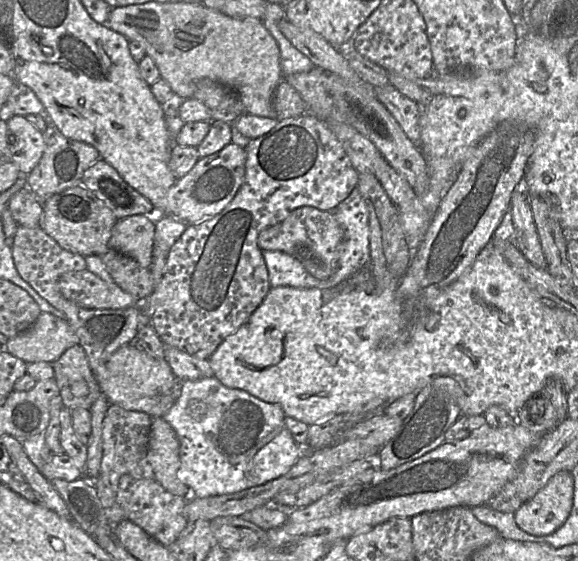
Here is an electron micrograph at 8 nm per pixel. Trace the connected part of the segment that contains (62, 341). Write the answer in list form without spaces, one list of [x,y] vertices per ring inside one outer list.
[[[41,312],[27,330],[8,339],[3,349],[25,363],[53,363],[76,344],[78,336],[66,318]]]

